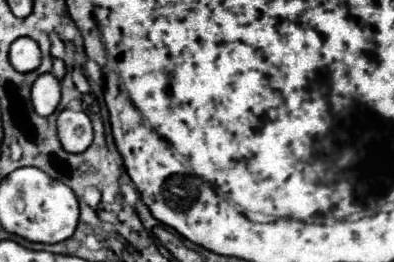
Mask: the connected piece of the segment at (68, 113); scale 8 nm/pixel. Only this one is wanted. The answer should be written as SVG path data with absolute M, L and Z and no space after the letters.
M63 110L57 118L57 136L67 152L85 152L93 142L93 128L89 116L81 110Z

